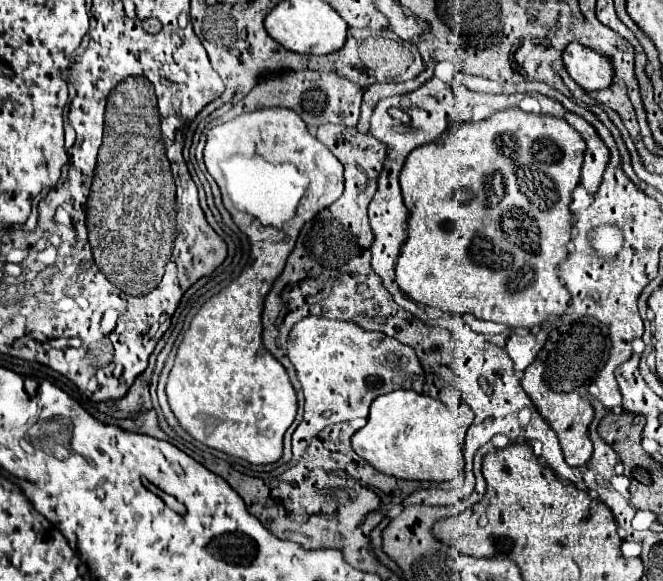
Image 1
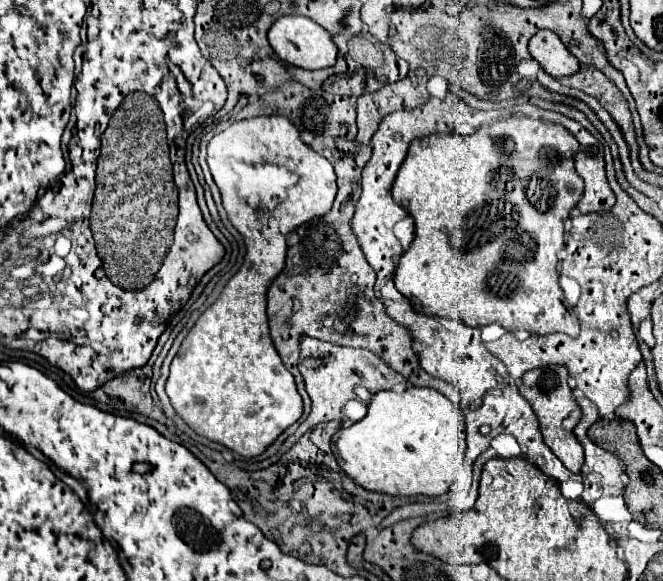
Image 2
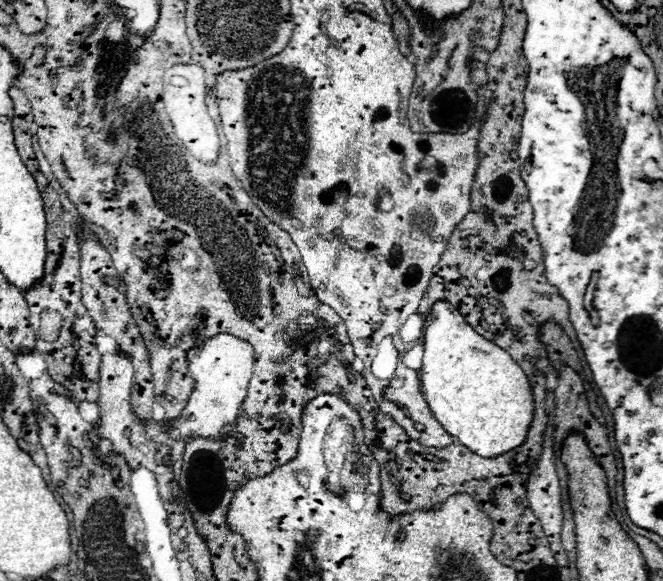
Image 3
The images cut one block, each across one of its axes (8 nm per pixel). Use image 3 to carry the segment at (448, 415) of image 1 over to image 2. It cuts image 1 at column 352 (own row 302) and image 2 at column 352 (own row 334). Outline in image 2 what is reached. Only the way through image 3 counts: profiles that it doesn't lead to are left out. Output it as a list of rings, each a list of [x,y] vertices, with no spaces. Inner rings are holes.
[[[410,386],[396,394],[378,392],[368,414],[348,428],[340,428],[334,450],[342,472],[370,492],[388,496],[440,496],[448,492],[456,468],[464,462],[462,412],[442,392]]]

